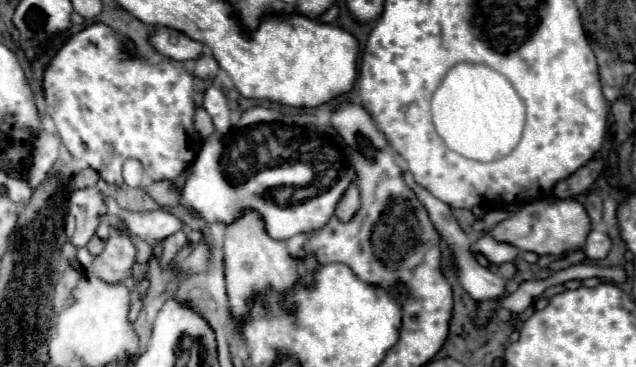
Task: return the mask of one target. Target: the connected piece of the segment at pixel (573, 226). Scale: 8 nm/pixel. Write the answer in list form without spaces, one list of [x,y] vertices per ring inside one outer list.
[[[534,200],[522,204],[516,212],[512,212],[506,220],[502,220],[490,234],[500,242],[508,242],[520,250],[530,250],[536,254],[566,254],[574,250],[582,250],[586,236],[590,234],[592,224],[584,210],[584,206],[574,200]]]

